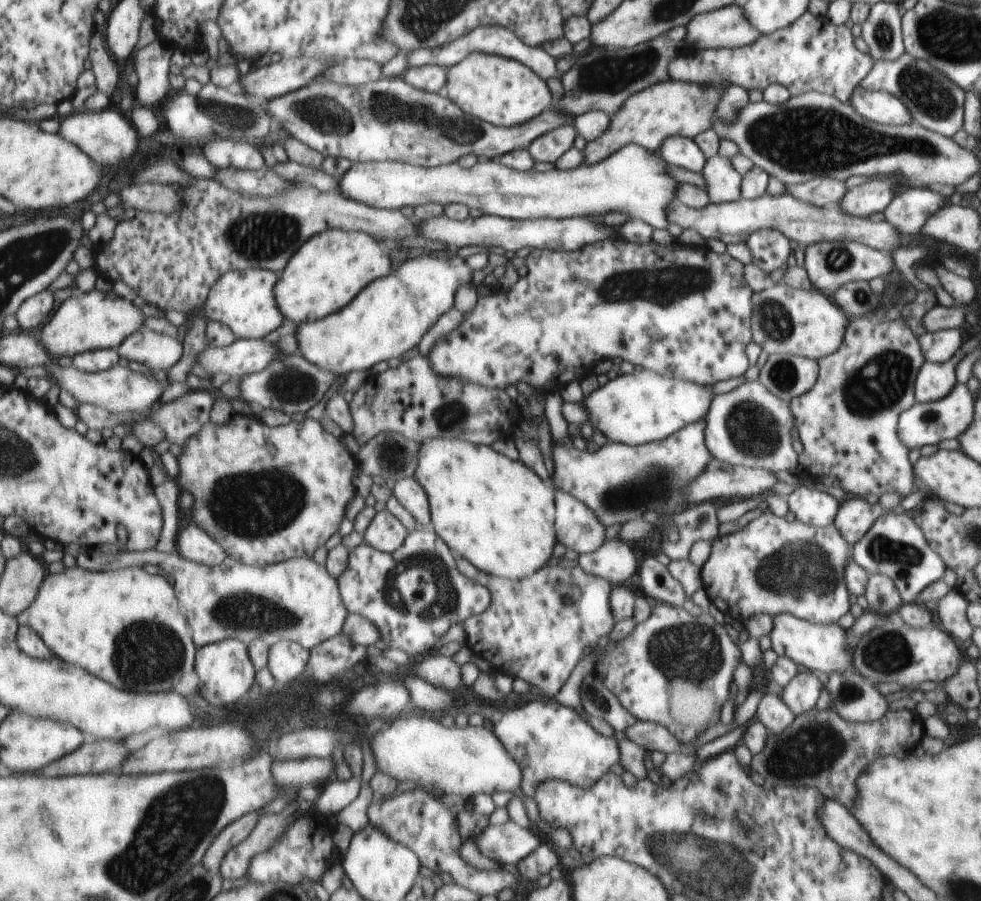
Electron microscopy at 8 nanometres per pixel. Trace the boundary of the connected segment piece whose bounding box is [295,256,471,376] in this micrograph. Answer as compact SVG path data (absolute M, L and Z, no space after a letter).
M433 256L405 260L389 276L369 283L343 310L313 324L297 325L295 336L299 340L301 356L321 370L339 376L368 370L373 364L389 358L399 358L453 306L455 288L467 286L469 280L471 270L459 257L457 264Z

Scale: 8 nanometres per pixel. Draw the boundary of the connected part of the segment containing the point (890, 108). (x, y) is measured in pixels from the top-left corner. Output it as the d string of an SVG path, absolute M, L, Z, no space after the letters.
M856 87L847 103L859 116L873 123L901 126L912 122L903 101L886 90L867 92Z

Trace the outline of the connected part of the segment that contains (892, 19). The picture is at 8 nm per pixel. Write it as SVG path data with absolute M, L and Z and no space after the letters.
M877 2L869 6L867 18L861 22L860 36L867 44L867 52L871 60L895 59L903 54L903 42L901 41L901 29L899 27L899 14L897 4L893 2Z

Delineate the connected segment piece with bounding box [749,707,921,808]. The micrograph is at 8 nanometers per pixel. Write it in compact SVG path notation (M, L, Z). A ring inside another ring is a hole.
M811 707L795 716L791 720L791 724L787 724L779 734L767 732L765 746L761 746L761 750L751 756L749 767L773 787L795 786L796 783L804 784L819 790L821 796L849 808L857 796L855 780L861 776L861 772L866 767L868 768L869 762L886 755L901 758L905 752L909 752L913 746L917 746L919 736L921 736L921 720L906 709L888 710L880 719L874 719L871 722L849 722L849 720L837 716L837 713L833 712L830 707L825 710Z

